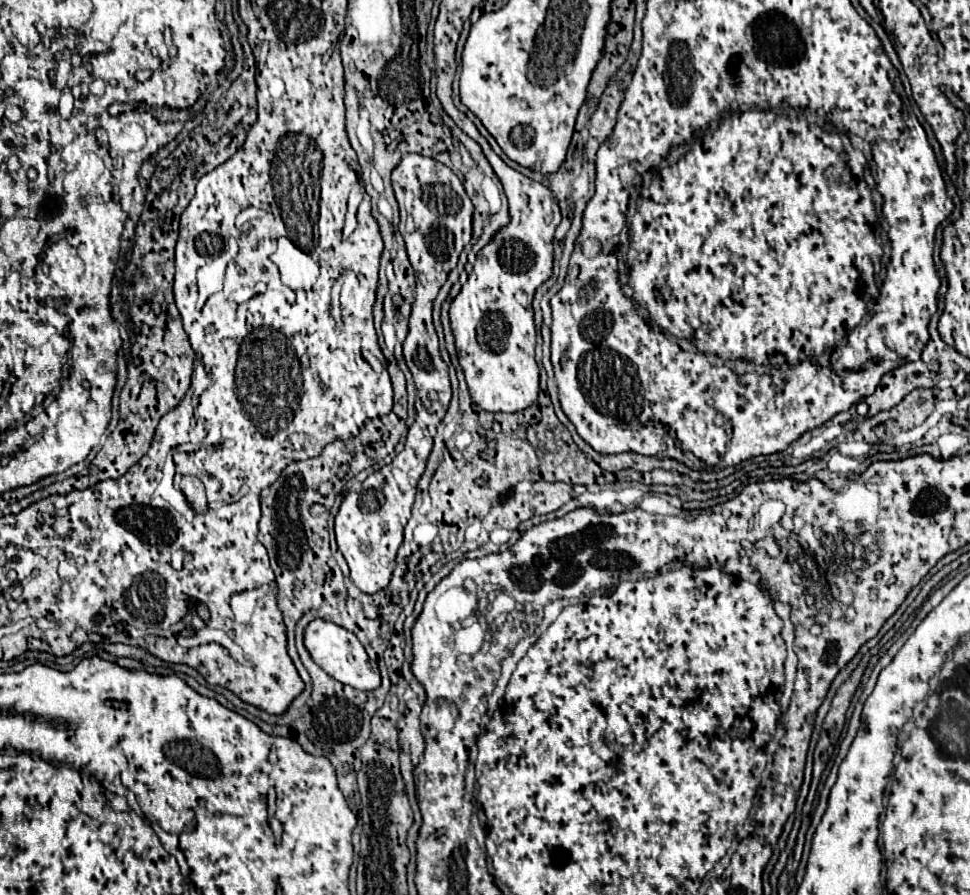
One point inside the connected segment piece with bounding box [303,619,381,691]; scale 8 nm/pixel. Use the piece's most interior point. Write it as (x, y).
(338, 651)

